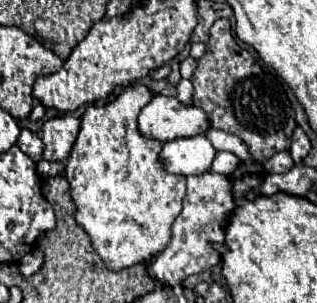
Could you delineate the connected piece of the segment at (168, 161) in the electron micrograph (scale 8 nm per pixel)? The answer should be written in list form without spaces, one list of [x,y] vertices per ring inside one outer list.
[[[206,136],[180,138],[174,142],[164,142],[160,158],[164,168],[172,174],[204,174],[212,168],[216,148],[210,144]]]

